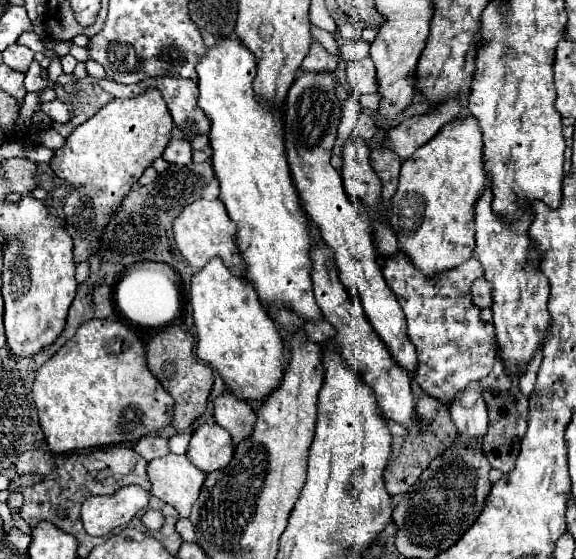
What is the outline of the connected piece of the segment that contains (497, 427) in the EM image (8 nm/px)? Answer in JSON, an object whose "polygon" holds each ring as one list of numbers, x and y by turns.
{"polygon":[[496,356,494,368,492,372,480,380,480,390,482,390,482,398,486,402,488,408,488,416,490,416,490,428,488,434,484,438,484,454,490,462,492,468,498,468,502,474,508,474,514,468,518,450,520,450,520,440,526,434,528,428,528,396,524,396,520,392,520,376,522,374,508,374,508,370,504,368,504,362]]}

